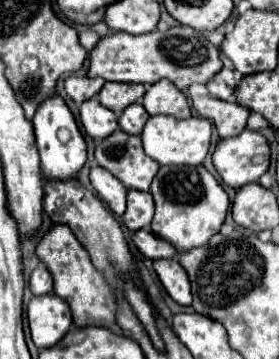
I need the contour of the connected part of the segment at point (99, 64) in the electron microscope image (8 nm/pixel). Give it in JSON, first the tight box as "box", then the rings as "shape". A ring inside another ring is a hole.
{"box":[89,26,223,90],"shape":[[[177,26],[167,32],[147,32],[141,36],[131,36],[127,32],[113,32],[103,36],[89,54],[89,78],[105,78],[111,82],[139,82],[139,84],[155,84],[161,78],[171,80],[179,90],[187,90],[193,82],[209,82],[219,70],[223,62],[219,58],[219,50],[209,44],[199,32],[189,26]]]}

